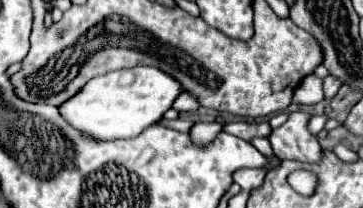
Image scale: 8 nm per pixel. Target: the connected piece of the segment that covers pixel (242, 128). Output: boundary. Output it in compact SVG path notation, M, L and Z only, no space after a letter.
M245 121L230 122L222 130L248 142L251 142L252 138L256 138L256 136L270 136L270 132L272 132L272 128L270 128L268 122Z

